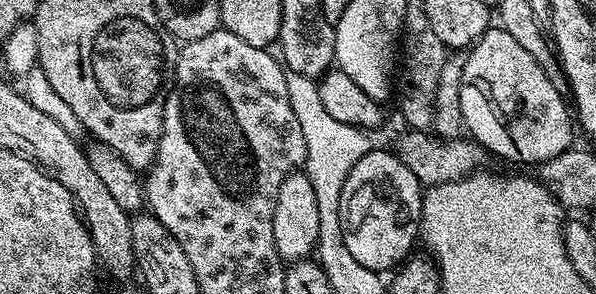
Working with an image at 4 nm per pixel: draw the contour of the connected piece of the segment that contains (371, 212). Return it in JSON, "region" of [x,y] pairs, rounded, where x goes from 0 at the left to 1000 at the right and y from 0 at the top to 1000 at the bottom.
{"region":[[[622,503],[621,517],[591,568],[584,609],[577,622],[577,650],[570,650],[570,786],[577,799],[577,827],[591,881],[604,895],[604,908],[622,915],[626,929],[646,932],[648,915],[659,918],[669,895],[690,871],[688,844],[705,806],[708,762],[708,660],[711,633],[663,531],[659,517]]]}

